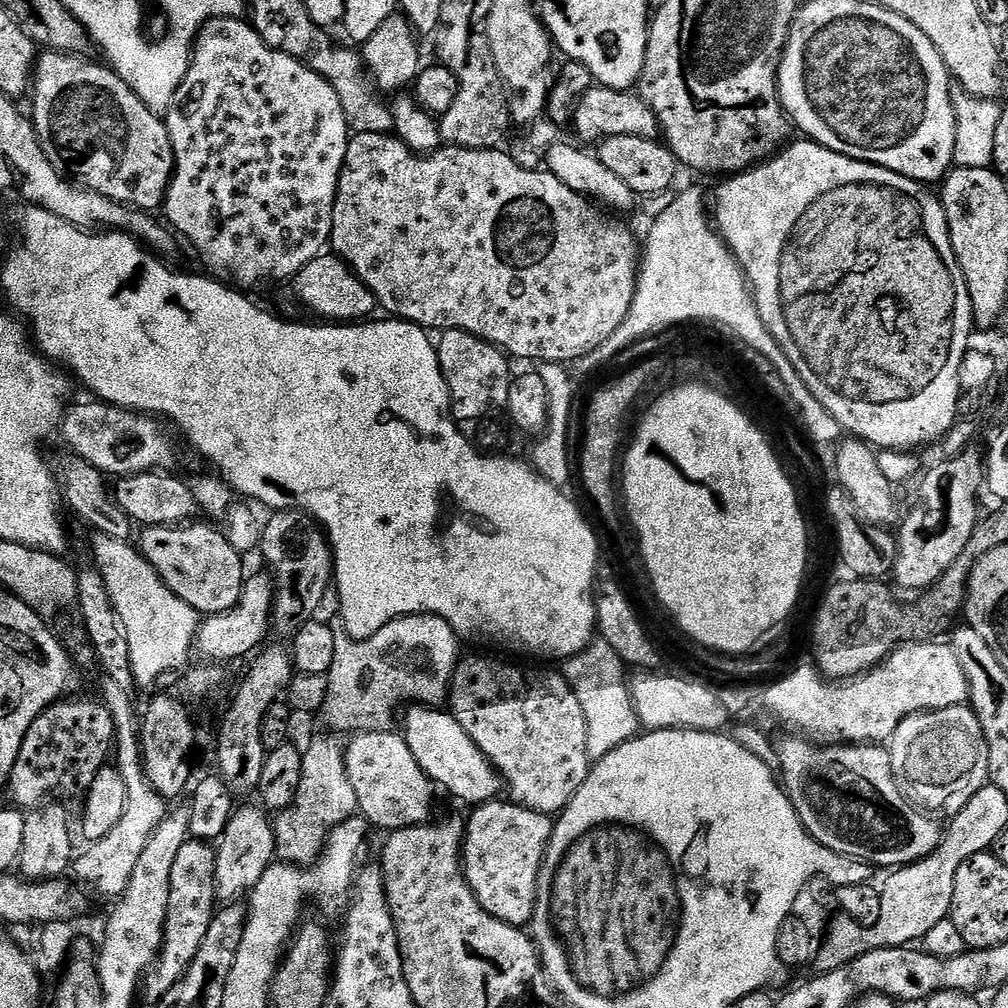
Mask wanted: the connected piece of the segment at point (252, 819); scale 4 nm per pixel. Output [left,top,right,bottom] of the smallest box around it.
[214,804,277,902]

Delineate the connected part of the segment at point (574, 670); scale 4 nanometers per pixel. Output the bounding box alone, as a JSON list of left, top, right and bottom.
[561,642,640,761]

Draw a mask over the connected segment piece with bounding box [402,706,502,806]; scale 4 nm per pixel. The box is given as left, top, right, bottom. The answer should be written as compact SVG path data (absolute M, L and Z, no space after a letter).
M412 706L405 712L408 713L404 716L402 727L404 741L433 785L440 787L441 784L454 799L471 806L489 804L501 795L500 773L486 758L486 754L474 746L470 734L462 730L451 711L436 706Z

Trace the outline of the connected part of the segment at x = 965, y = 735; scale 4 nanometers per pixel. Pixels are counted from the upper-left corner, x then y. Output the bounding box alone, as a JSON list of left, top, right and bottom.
[888,704,989,814]

